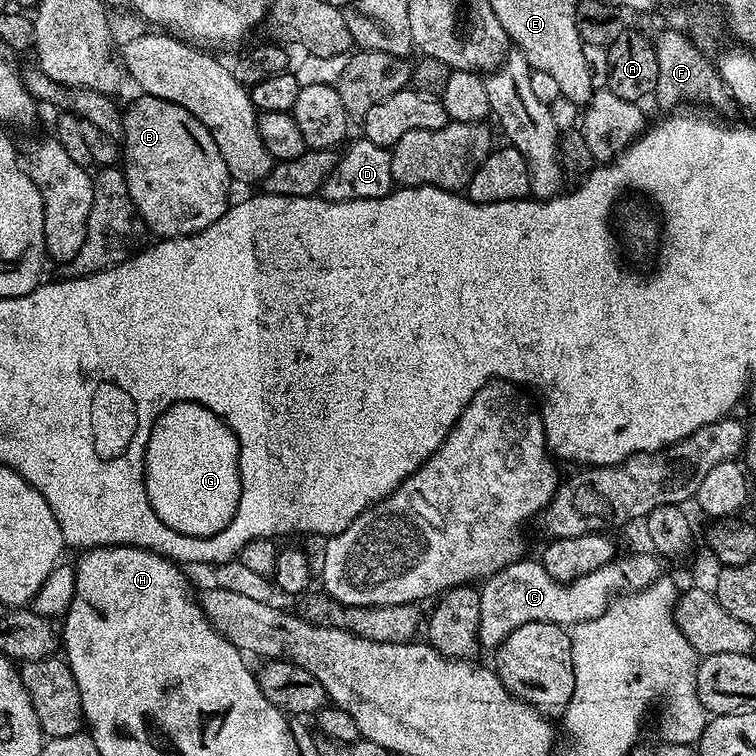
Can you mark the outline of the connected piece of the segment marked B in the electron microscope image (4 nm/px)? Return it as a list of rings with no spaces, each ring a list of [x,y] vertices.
[[[147,94],[137,97],[124,112],[122,137],[122,171],[126,186],[130,190],[130,198],[136,207],[137,217],[144,221],[145,229],[149,233],[157,232],[155,235],[160,238],[192,236],[195,232],[206,230],[206,226],[218,222],[218,218],[222,218],[222,214],[230,206],[230,177],[226,162],[210,130],[206,130],[206,126],[202,126],[202,122],[198,122],[198,118],[190,114],[190,110],[174,102],[166,102],[162,98]]]

